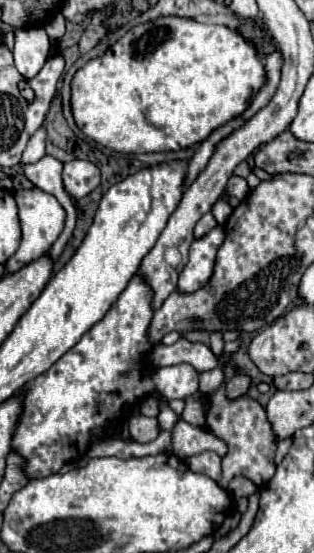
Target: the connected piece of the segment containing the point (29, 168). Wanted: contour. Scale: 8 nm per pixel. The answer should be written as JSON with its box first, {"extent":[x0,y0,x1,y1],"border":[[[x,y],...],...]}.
{"extent":[24,156,76,260],"border":[[[44,156],[36,164],[26,164],[24,166],[24,176],[36,188],[40,188],[40,190],[56,196],[56,200],[62,204],[62,208],[68,214],[64,232],[58,236],[58,240],[50,248],[50,258],[52,260],[58,260],[58,256],[62,254],[66,242],[70,240],[72,230],[74,230],[74,224],[76,224],[76,208],[74,208],[74,202],[72,202],[70,194],[64,190],[64,184],[62,184],[62,162],[56,160],[56,158],[52,158],[52,156]]]}

